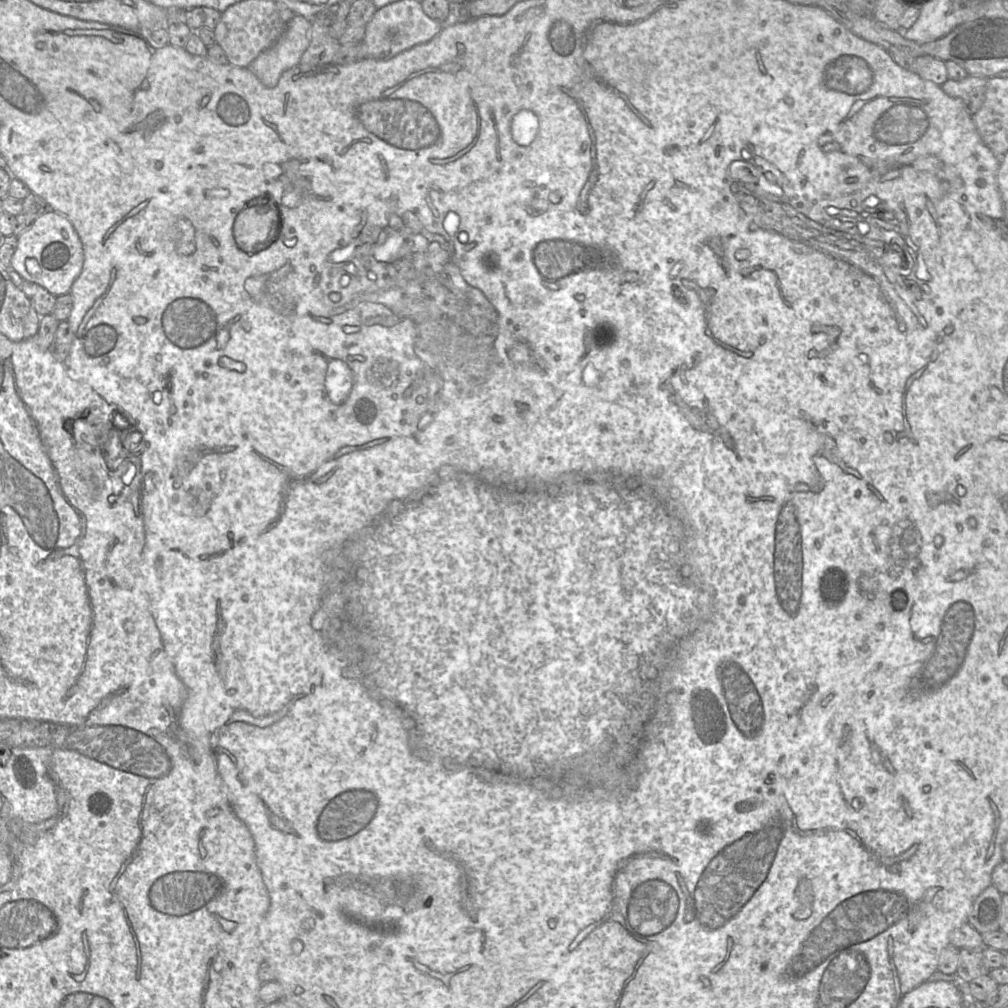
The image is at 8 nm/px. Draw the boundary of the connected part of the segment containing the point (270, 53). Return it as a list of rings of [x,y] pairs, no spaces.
[[[295,14],[284,34],[248,66],[249,70],[269,88],[277,85],[282,73],[300,64],[311,39],[311,19]]]

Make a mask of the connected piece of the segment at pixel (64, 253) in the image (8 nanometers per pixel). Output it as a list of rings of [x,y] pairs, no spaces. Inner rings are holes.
[[[50,210],[38,217],[18,236],[18,244],[11,259],[11,269],[25,281],[36,283],[58,297],[70,292],[82,271],[84,251],[72,223],[64,215]]]

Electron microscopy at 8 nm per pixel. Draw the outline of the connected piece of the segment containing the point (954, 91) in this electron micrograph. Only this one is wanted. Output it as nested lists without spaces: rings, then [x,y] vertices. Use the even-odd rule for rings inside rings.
[[[972,75],[959,81],[947,79],[941,88],[947,95],[960,98],[968,111],[975,114],[984,103],[987,79]]]

